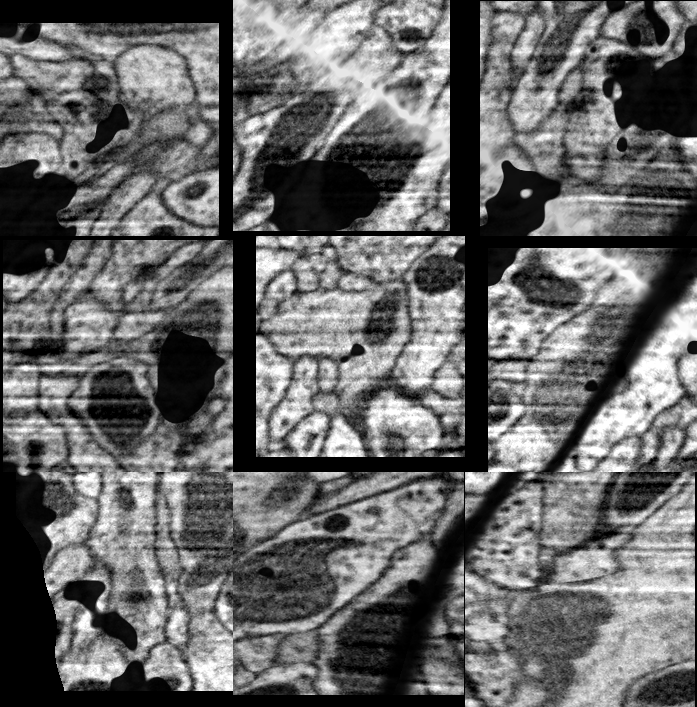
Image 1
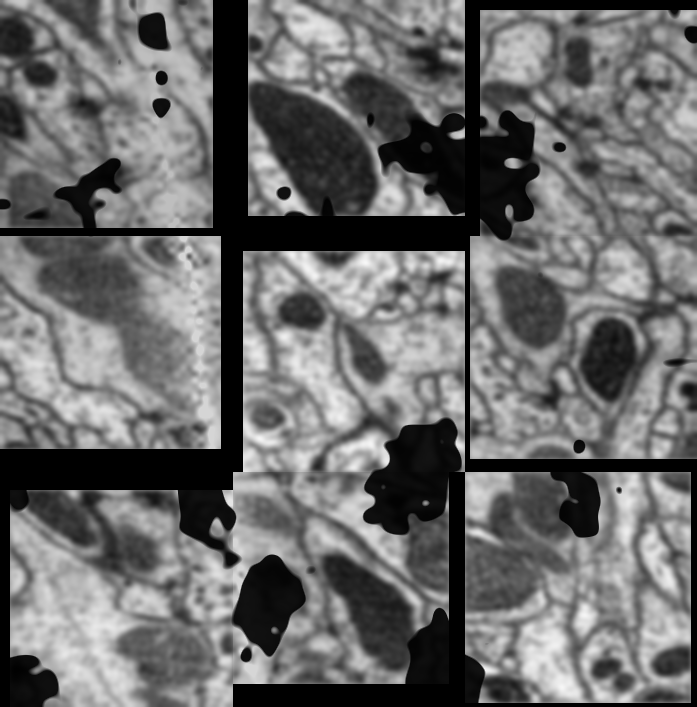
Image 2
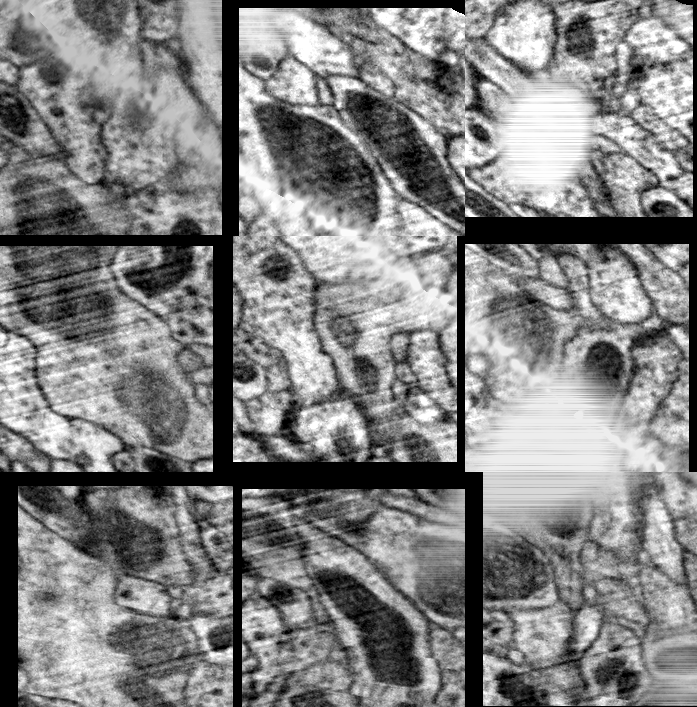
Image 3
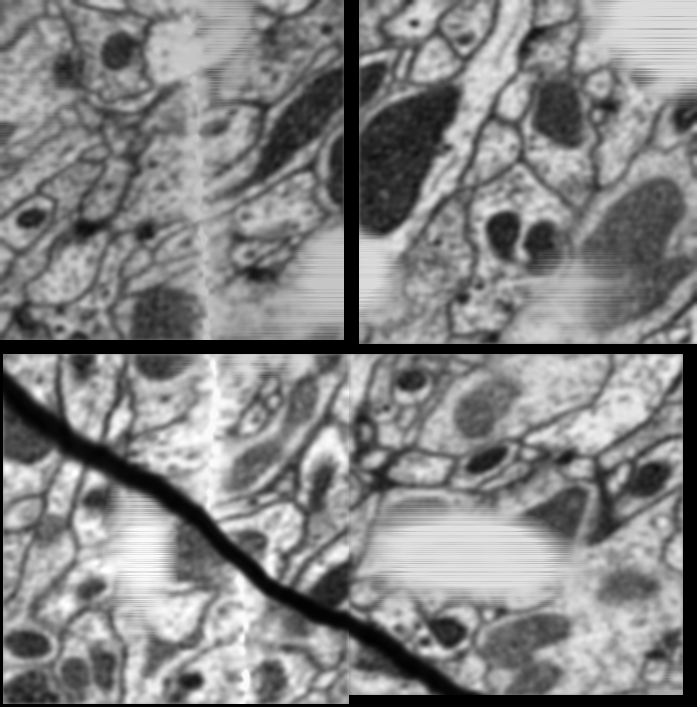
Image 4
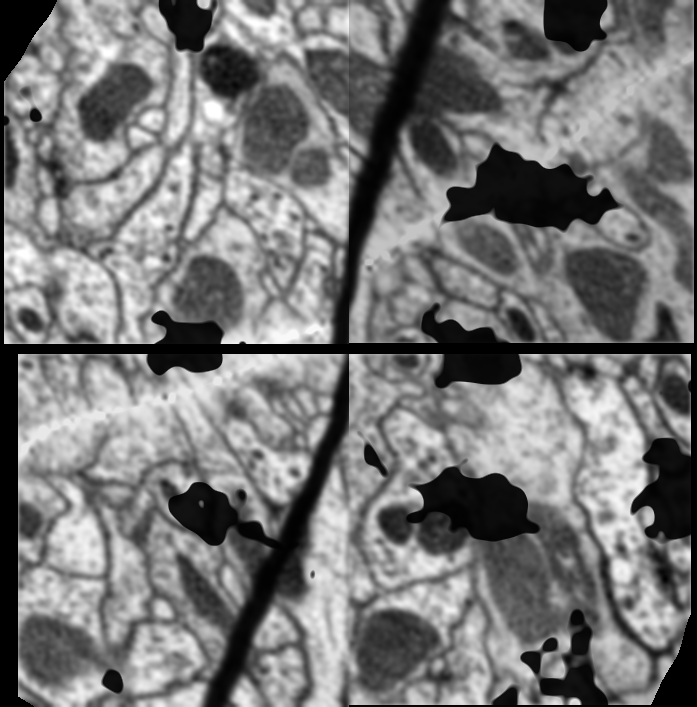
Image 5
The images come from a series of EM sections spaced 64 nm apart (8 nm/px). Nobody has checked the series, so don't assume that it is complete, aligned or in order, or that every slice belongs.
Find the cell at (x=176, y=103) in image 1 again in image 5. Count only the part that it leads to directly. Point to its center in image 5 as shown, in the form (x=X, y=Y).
(x=79, y=544)

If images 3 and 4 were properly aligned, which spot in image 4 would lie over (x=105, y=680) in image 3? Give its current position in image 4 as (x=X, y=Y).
(x=565, y=675)

